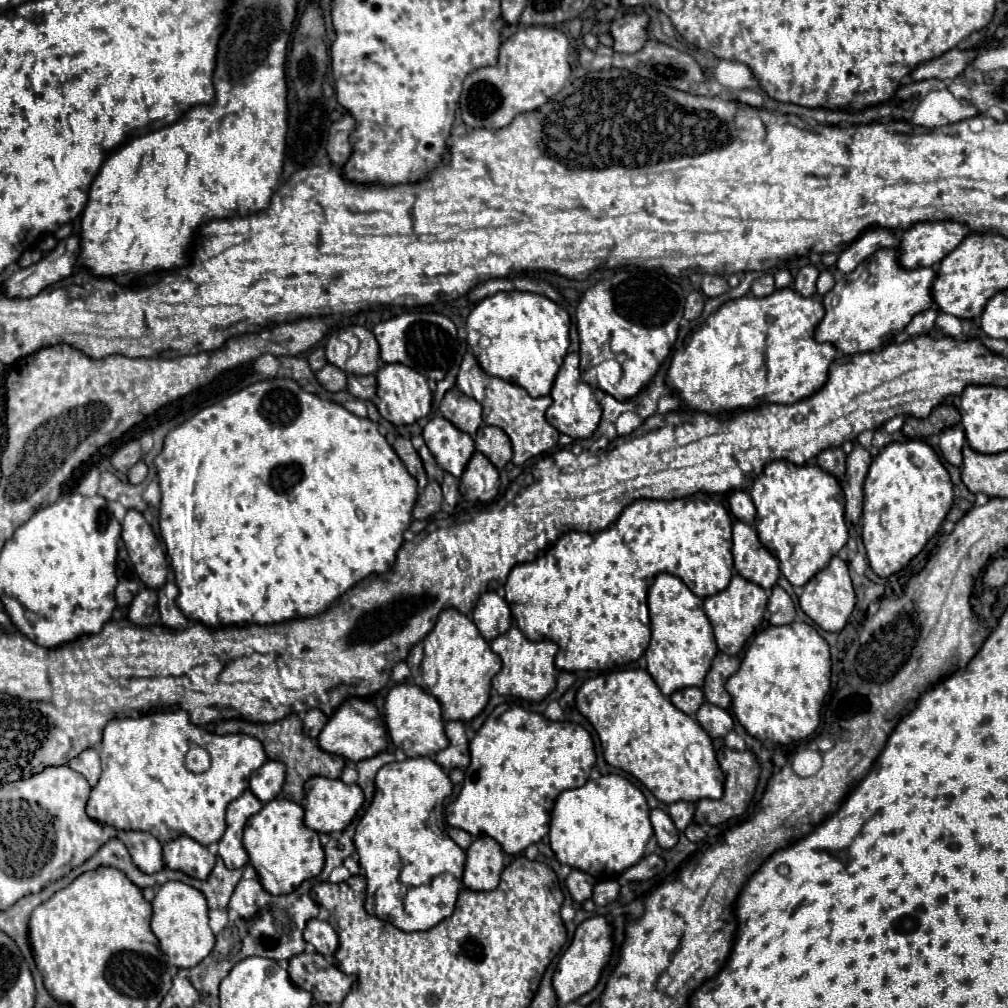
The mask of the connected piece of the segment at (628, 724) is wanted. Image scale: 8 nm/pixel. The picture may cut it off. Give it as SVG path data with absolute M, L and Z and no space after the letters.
M620 670L586 680L576 694L576 708L598 732L606 762L638 778L660 802L718 800L722 796L724 772L716 760L712 738L658 690L646 670Z

